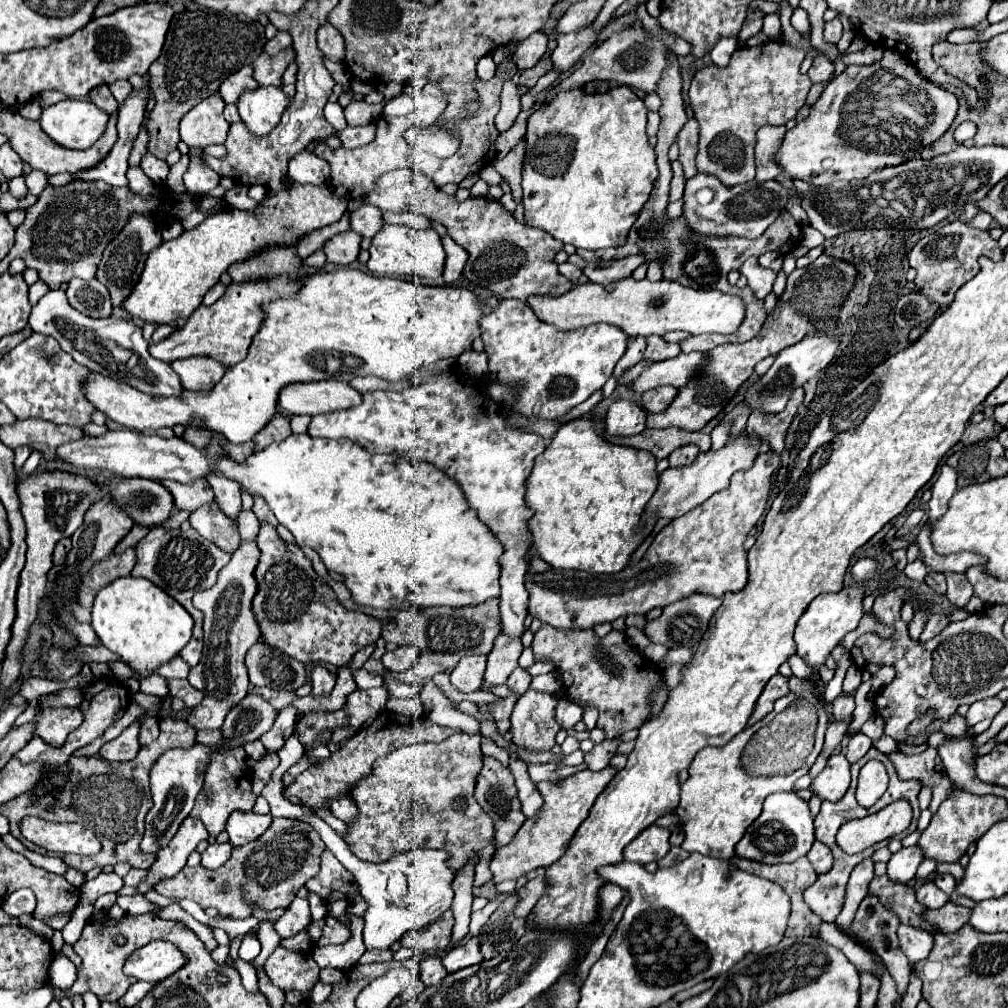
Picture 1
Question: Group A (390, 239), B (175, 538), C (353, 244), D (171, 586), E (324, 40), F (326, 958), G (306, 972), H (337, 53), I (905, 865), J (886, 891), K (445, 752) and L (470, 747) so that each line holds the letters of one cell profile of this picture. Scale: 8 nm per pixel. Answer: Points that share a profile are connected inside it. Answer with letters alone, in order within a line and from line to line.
A
B D
C
E H
F
G
I
J
K L

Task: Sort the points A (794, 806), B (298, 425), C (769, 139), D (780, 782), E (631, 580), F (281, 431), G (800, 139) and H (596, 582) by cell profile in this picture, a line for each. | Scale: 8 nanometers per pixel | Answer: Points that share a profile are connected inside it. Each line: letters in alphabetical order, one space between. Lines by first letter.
A
B
C
D
E H
F
G

